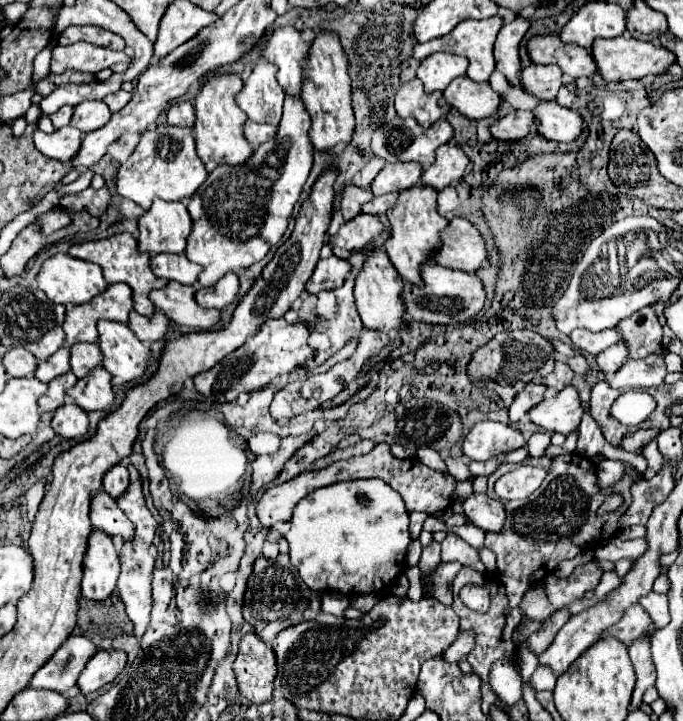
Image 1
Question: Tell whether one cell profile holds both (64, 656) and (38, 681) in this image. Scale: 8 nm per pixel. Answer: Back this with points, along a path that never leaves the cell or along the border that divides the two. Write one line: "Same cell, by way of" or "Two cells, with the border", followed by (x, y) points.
Same cell, by way of (48, 681)

